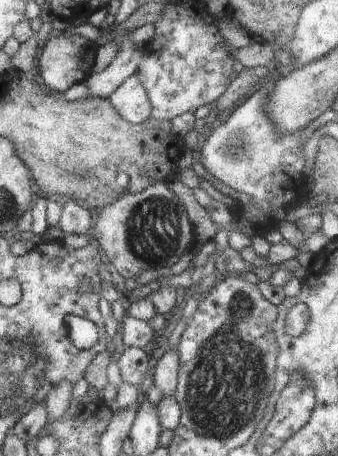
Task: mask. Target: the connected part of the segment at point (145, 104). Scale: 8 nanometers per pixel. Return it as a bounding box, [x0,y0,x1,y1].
[108,74,151,124]

